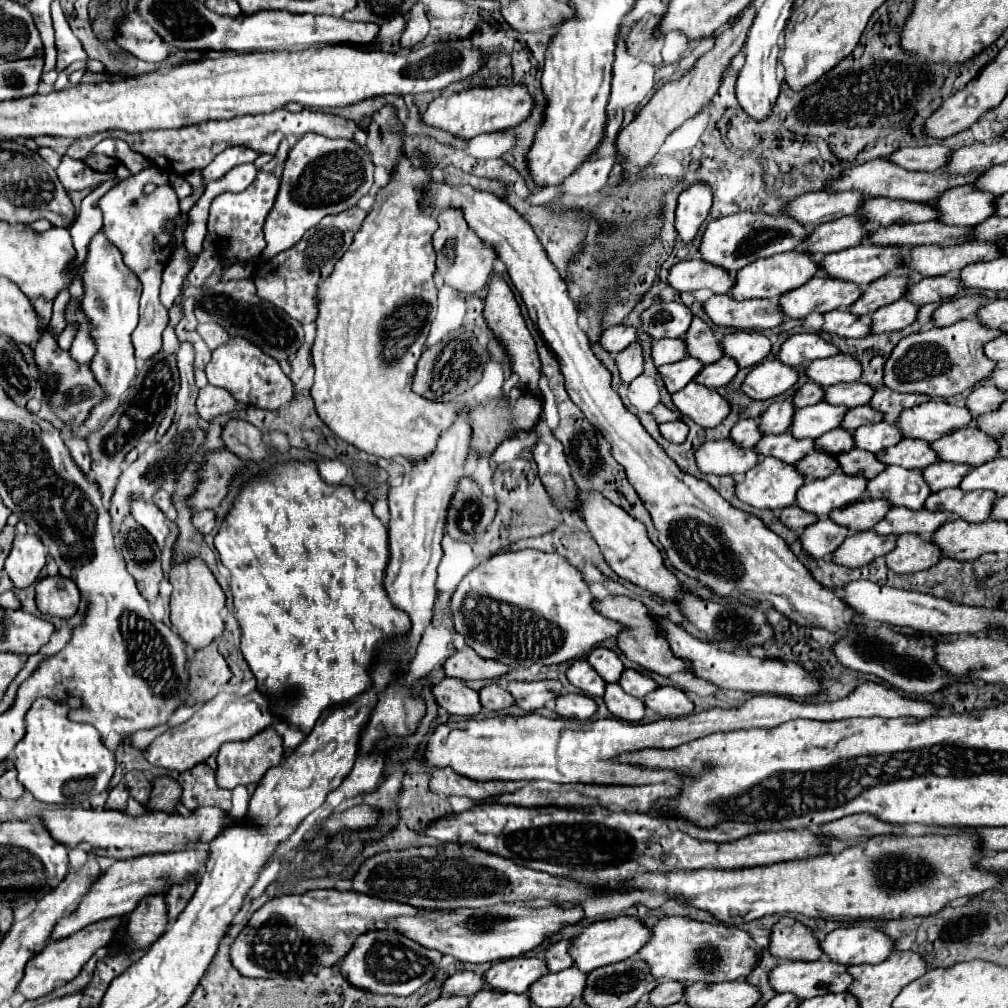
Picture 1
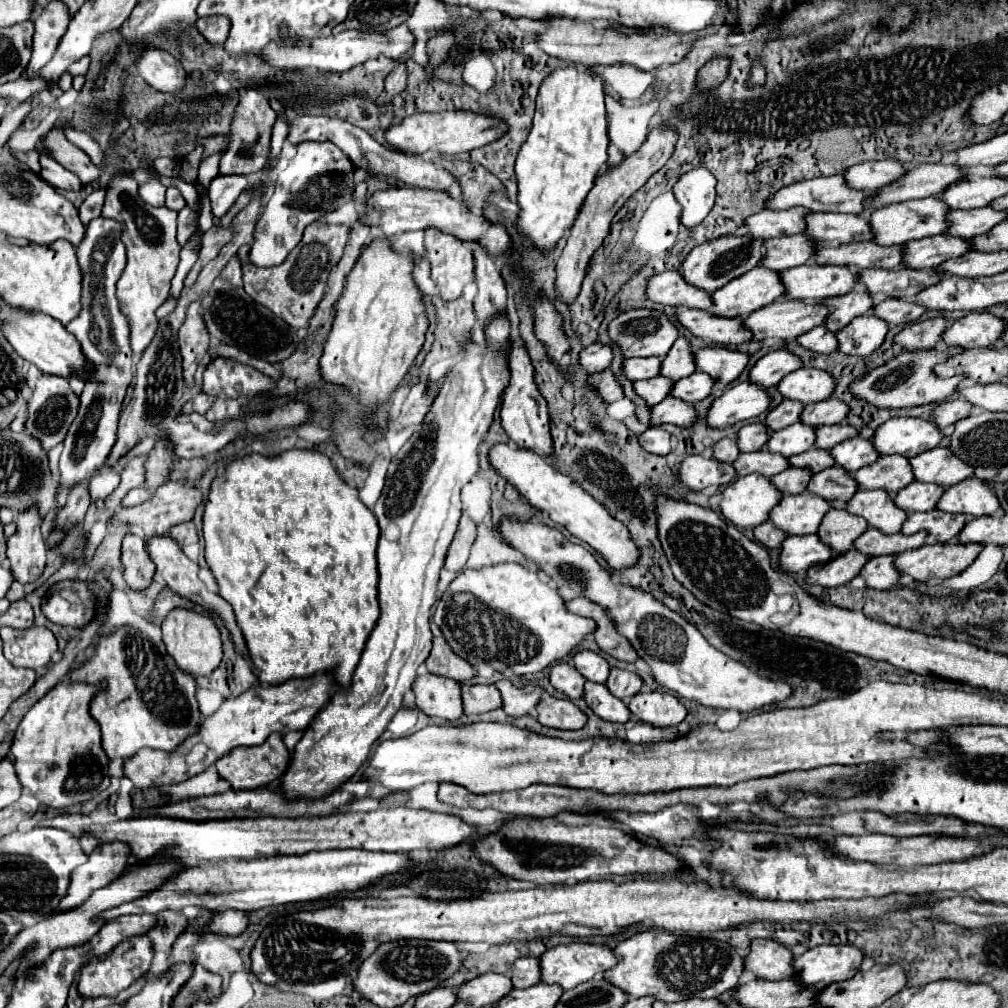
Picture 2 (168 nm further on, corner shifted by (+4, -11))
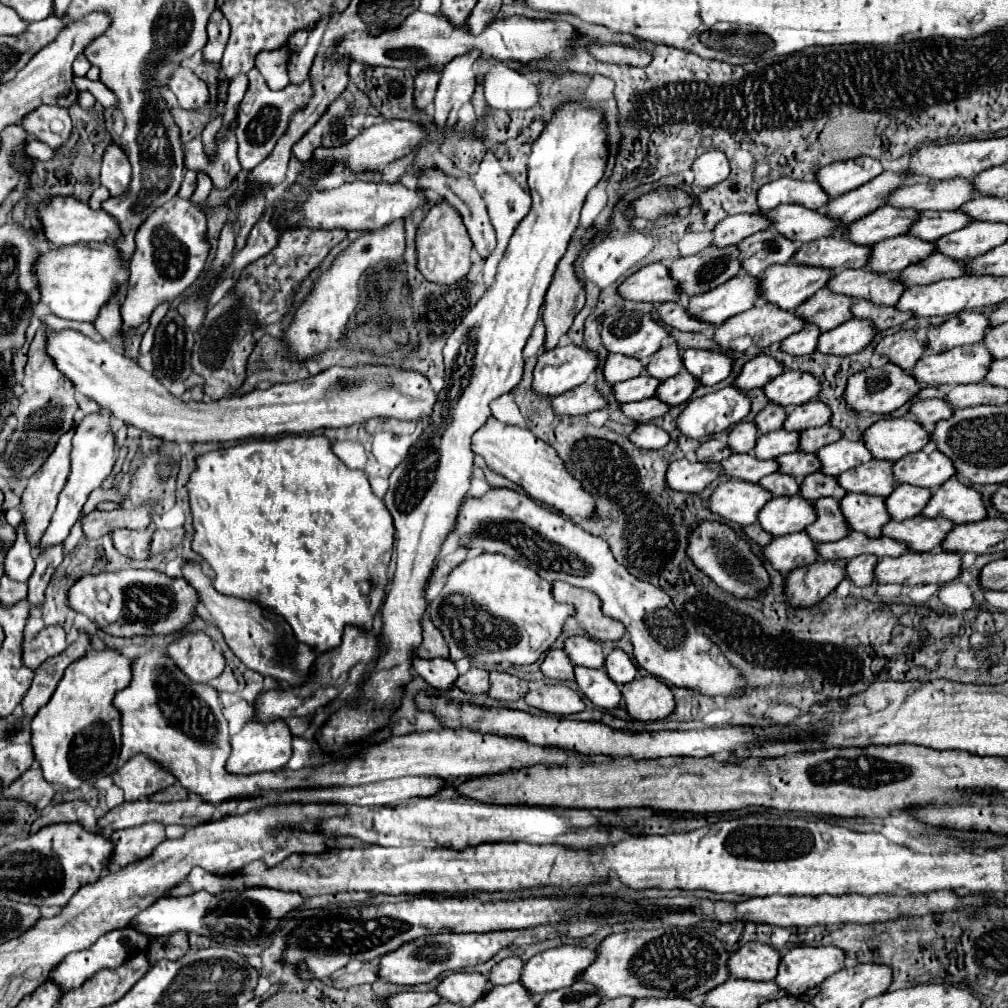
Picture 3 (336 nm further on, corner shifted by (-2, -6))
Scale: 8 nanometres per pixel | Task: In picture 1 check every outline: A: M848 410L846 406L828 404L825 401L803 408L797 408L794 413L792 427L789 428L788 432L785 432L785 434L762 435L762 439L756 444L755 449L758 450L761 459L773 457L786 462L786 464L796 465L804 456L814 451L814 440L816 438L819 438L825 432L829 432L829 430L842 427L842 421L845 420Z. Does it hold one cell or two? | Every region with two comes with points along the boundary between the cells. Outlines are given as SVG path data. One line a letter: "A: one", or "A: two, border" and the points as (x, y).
A: two, border (790, 430), (796, 438), (809, 437), (813, 440)

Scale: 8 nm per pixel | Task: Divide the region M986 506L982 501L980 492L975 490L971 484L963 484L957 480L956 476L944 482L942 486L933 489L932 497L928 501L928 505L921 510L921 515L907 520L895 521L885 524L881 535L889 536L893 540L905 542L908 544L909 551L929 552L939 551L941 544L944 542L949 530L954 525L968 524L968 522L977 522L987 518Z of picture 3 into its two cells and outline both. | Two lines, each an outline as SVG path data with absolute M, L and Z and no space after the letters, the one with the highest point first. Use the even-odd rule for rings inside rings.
M955 476L933 489L928 505L921 510L921 517L943 517L953 525L963 525L987 518L986 512L980 492L971 484L960 483Z
M918 515L901 521L892 519L885 524L881 535L907 543L909 551L929 552L941 549L942 542L952 528L952 521L946 518L927 518Z

